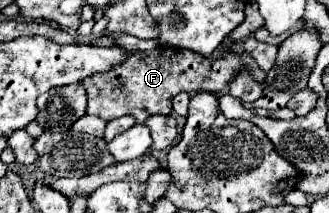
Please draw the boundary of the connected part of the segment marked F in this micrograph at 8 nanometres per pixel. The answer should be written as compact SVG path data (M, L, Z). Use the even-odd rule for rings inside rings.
M158 46L154 50L128 54L128 60L122 66L116 66L110 72L96 74L86 78L82 86L88 92L88 108L86 114L100 116L102 120L114 120L124 114L136 118L136 122L144 122L152 114L170 114L172 112L172 98L178 92L188 92L190 96L198 92L222 92L236 72L246 66L256 80L264 80L266 72L256 66L256 60L250 54L236 56L234 52L226 52L224 58L212 60L202 58L192 50L180 50L172 46Z

